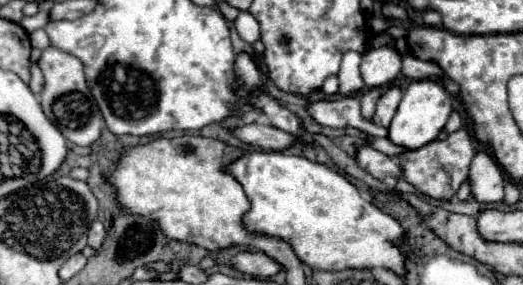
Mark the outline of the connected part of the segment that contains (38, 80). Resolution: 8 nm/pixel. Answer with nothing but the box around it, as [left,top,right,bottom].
[29,63,45,95]

